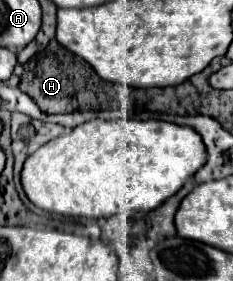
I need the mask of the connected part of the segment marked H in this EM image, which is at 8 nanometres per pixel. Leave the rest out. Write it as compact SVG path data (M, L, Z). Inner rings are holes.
M50 40L48 46L40 52L40 56L36 54L36 56L32 56L32 58L24 64L24 74L20 76L20 86L18 86L18 88L20 88L24 94L28 94L28 96L38 104L38 108L40 108L42 112L46 112L46 114L62 114L62 112L69 112L66 114L70 114L70 112L89 111L90 108L94 108L94 110L91 111L100 112L100 114L104 112L105 118L97 118L100 120L129 119L127 114L126 117L122 117L124 116L122 114L126 112L128 90L134 88L134 86L124 86L124 84L120 84L120 82L104 82L104 80L100 82L100 79L102 80L102 78L96 76L96 72L92 70L92 66L90 66L88 62L84 62L82 58L70 54L70 52L68 52L64 46L60 46L56 40Z

